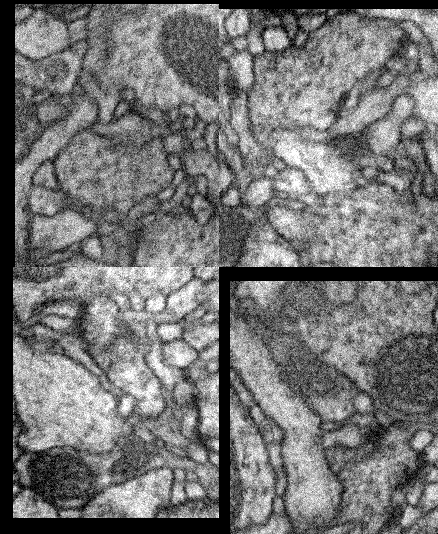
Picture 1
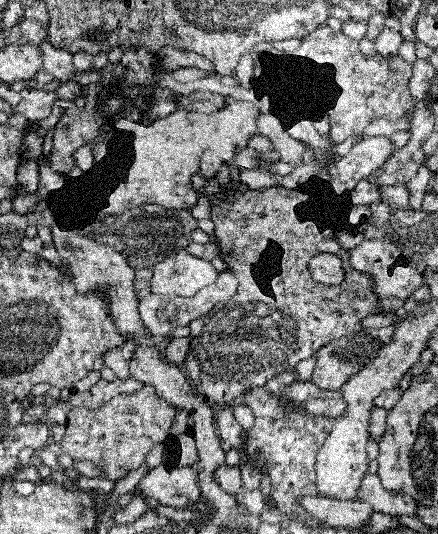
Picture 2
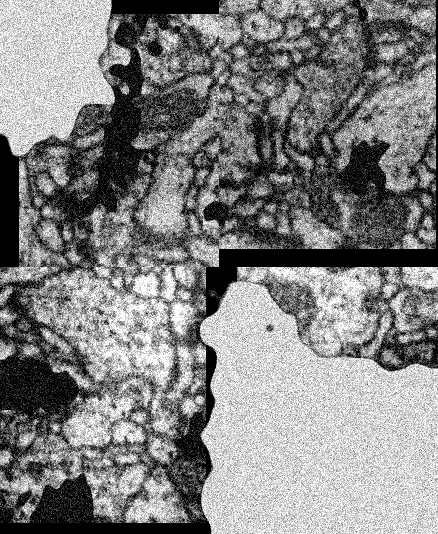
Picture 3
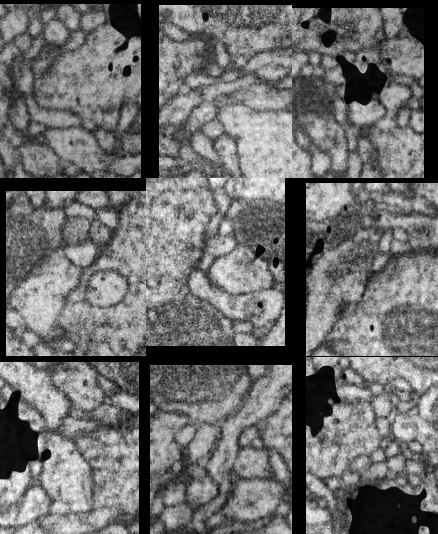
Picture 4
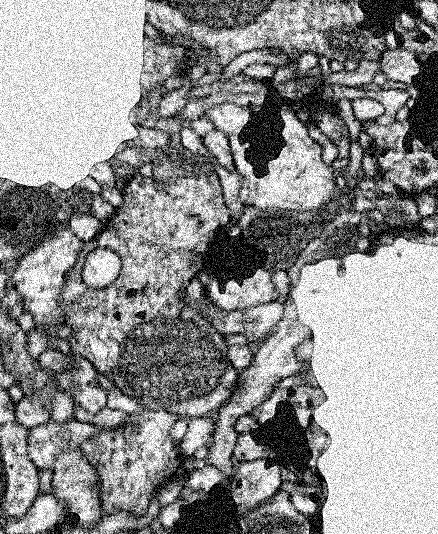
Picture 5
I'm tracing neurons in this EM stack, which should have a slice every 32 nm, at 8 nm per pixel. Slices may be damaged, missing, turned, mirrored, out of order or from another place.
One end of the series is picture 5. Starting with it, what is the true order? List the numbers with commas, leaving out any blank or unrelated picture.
5, 4, 2, 1, 3

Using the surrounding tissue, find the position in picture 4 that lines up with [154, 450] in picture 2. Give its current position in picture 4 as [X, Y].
[277, 460]

